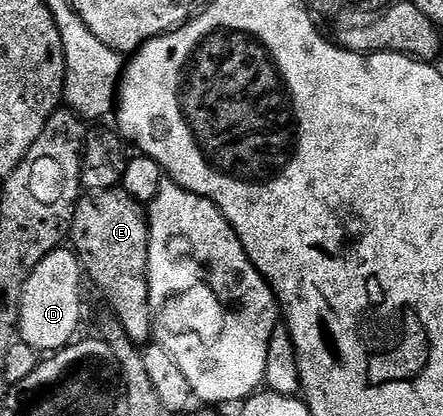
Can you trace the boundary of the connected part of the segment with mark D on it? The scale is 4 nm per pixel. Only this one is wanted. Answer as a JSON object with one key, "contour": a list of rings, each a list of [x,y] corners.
{"contour":[[[71,248],[55,249],[26,279],[20,304],[19,340],[34,347],[41,355],[51,355],[77,340],[80,329],[80,277],[82,266]]]}

